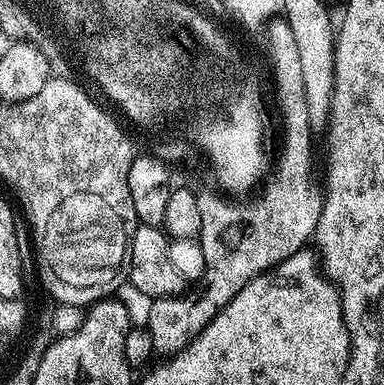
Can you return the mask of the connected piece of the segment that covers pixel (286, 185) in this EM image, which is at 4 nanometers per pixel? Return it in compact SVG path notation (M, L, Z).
M283 19L270 22L270 29L271 57L275 60L275 89L279 92L279 105L283 108L283 129L287 132L283 137L283 154L275 165L275 174L266 178L267 186L256 201L243 201L238 205L235 202L238 200L228 199L218 192L198 194L201 231L197 240L201 251L205 251L205 271L203 278L186 295L155 298L153 308L149 310L149 323L145 328L149 335L153 335L156 354L182 353L203 328L235 298L237 291L245 287L245 283L267 273L274 265L279 265L304 249L315 236L317 219L323 206L323 189L311 181L313 135L308 125L297 46L293 41L292 31Z

